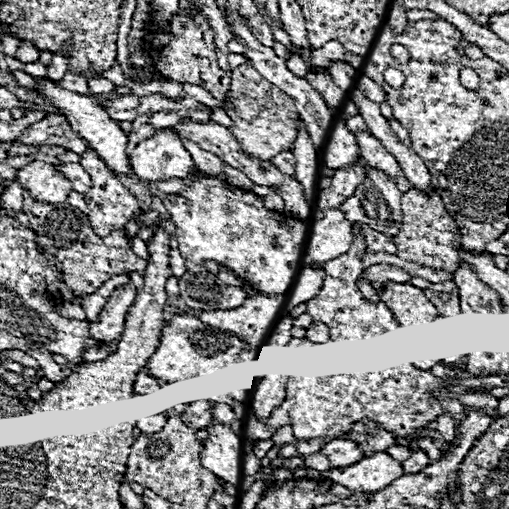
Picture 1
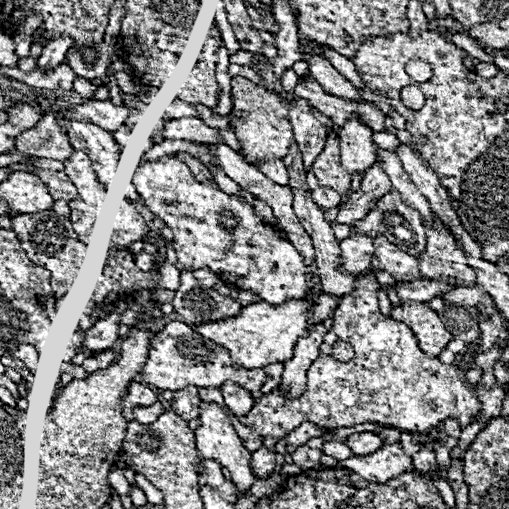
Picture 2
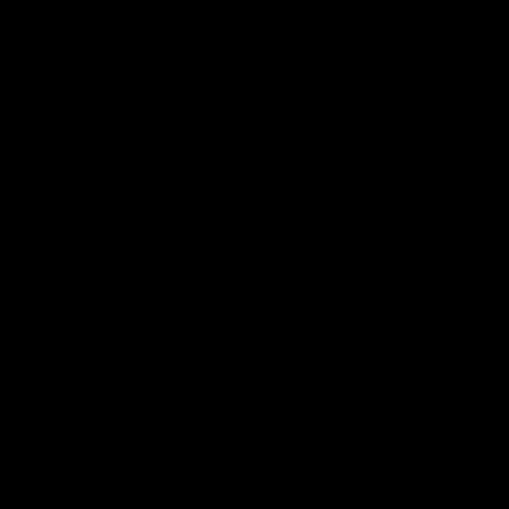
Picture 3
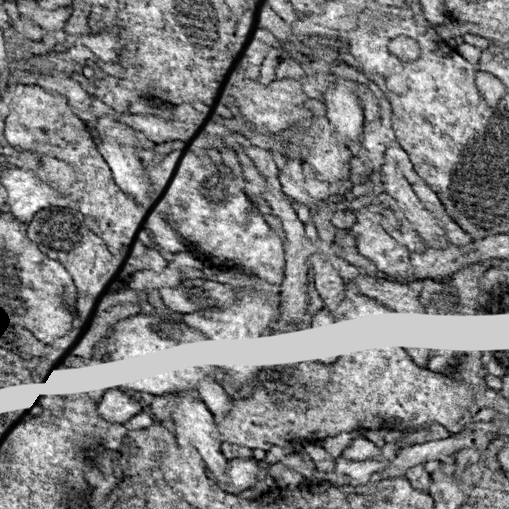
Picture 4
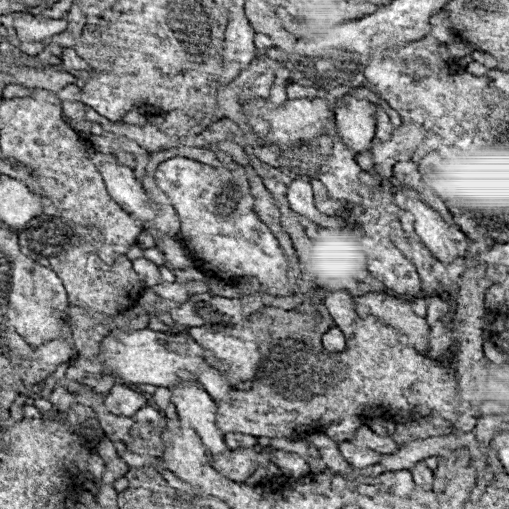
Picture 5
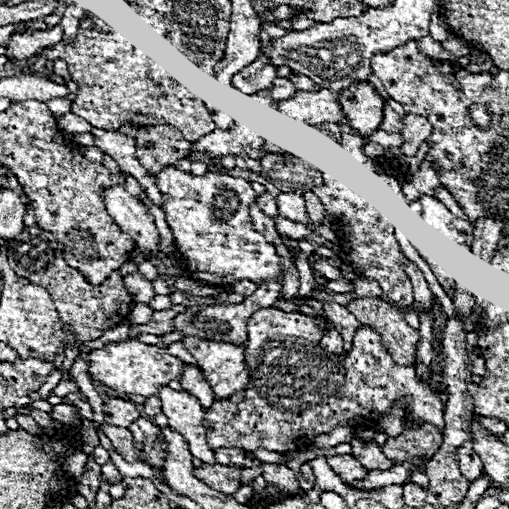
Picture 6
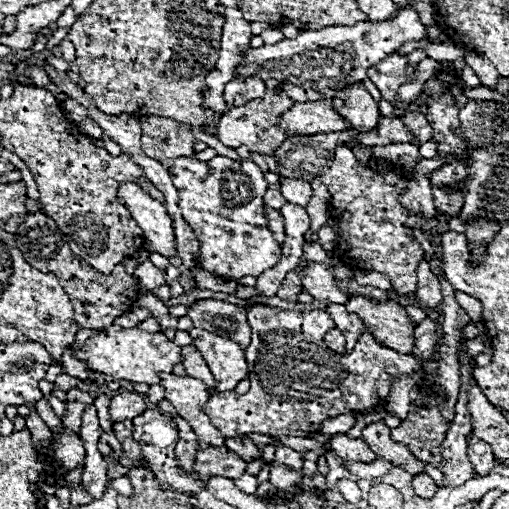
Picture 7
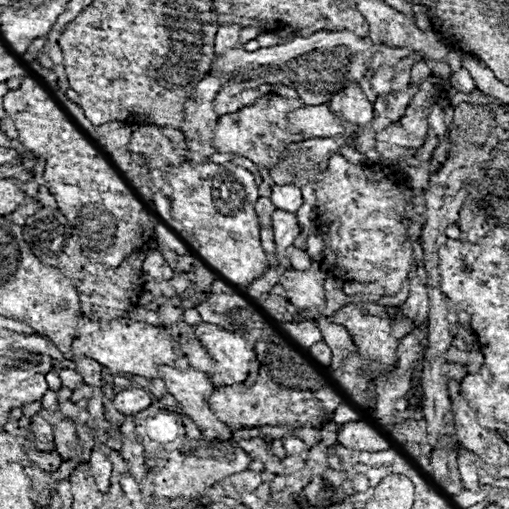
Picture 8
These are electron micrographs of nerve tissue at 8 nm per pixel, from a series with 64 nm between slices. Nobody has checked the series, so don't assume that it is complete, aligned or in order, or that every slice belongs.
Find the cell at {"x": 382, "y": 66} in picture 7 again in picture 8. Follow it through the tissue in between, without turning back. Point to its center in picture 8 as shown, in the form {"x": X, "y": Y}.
{"x": 381, "y": 80}

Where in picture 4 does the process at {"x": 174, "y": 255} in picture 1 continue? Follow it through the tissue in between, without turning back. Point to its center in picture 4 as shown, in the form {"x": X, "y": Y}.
{"x": 62, "y": 235}

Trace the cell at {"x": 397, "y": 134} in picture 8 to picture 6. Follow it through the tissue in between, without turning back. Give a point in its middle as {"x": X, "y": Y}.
{"x": 392, "y": 123}

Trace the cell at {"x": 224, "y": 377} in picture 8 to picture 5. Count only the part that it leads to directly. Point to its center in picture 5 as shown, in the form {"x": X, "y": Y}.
{"x": 237, "y": 350}

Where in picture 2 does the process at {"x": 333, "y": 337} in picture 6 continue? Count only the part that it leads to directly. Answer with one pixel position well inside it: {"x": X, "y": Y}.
{"x": 342, "y": 351}

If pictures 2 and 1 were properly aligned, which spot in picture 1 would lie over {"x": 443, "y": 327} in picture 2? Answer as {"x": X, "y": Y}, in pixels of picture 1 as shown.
{"x": 423, "y": 305}

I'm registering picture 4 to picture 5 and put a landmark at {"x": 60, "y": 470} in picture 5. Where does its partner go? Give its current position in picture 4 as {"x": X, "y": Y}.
{"x": 54, "y": 478}

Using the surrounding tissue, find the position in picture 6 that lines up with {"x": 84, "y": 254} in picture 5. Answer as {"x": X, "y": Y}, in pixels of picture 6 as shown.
{"x": 74, "y": 269}

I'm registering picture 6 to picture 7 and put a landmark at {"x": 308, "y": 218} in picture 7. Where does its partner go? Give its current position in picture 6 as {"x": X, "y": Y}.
{"x": 302, "y": 227}

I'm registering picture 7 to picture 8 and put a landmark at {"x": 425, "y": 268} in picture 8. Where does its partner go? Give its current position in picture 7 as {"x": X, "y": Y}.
{"x": 433, "y": 260}

